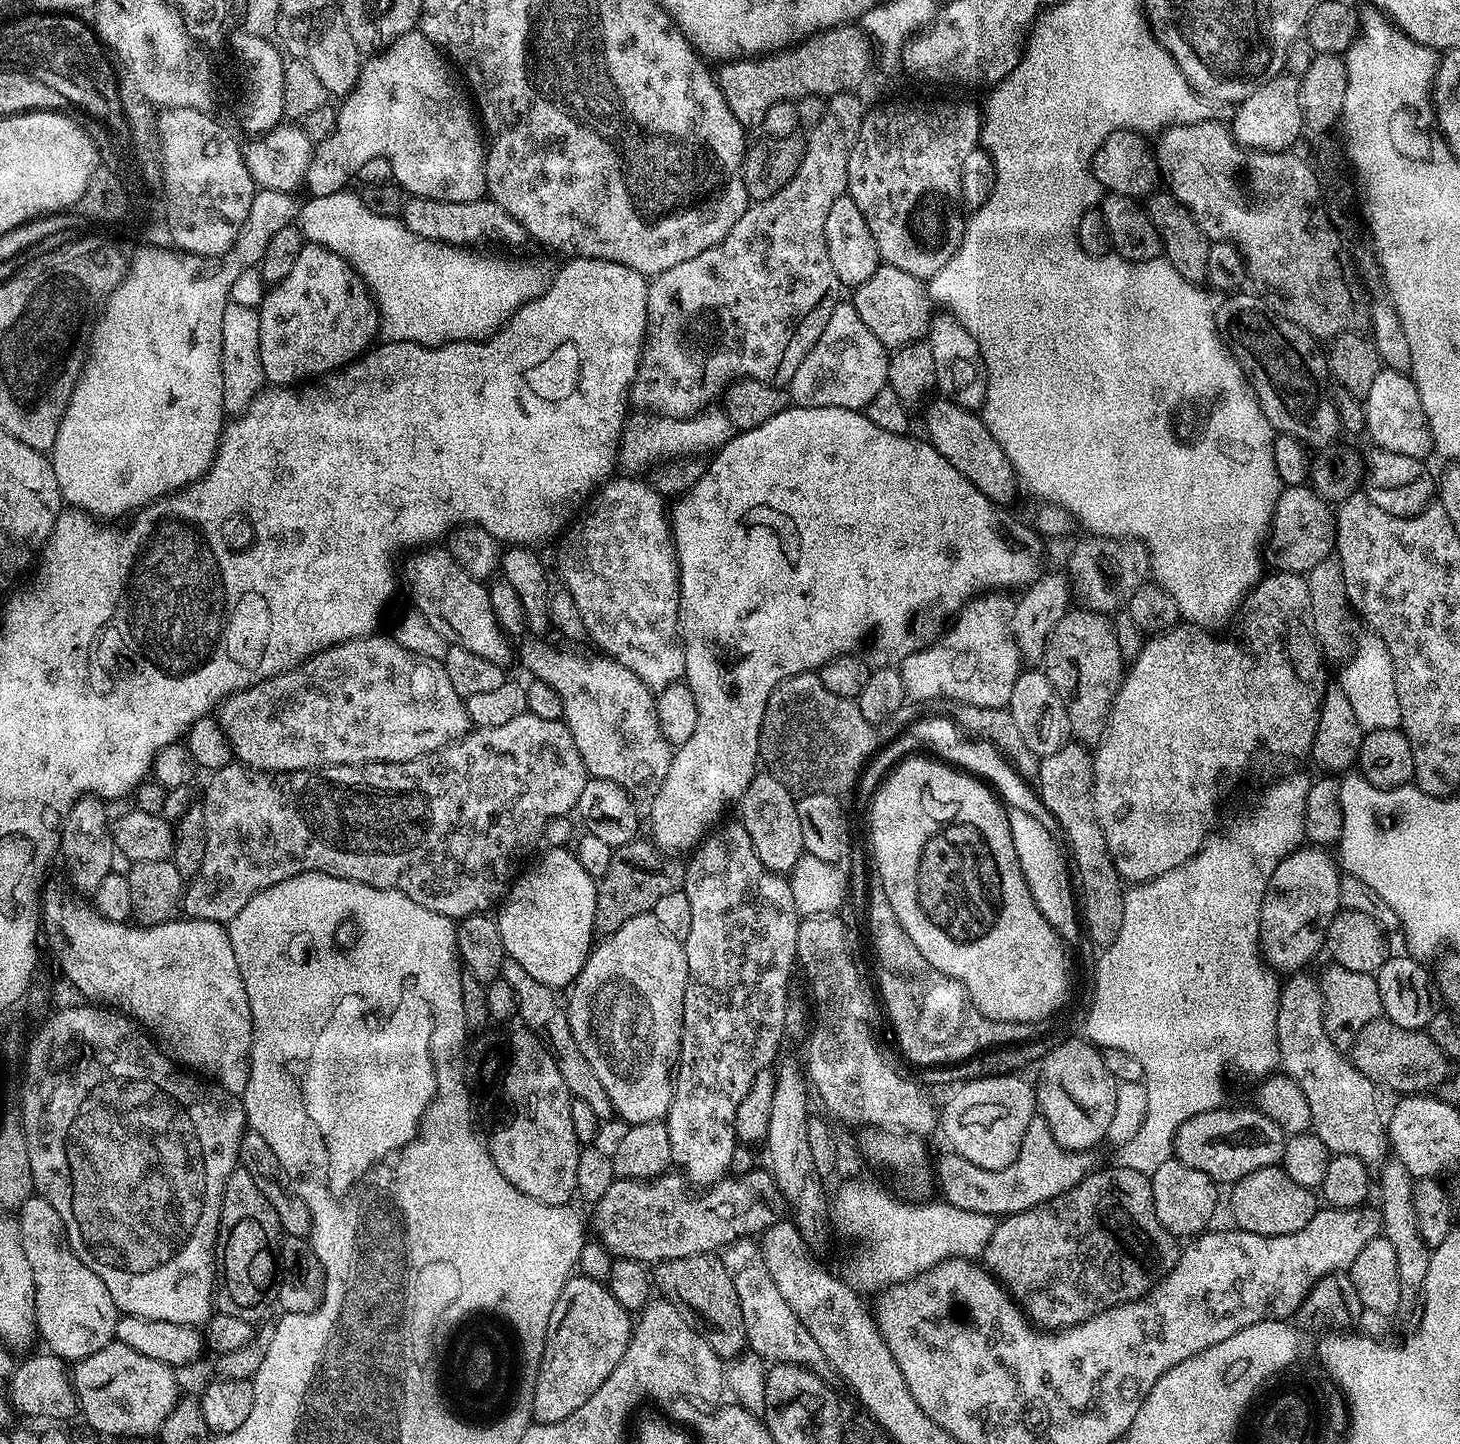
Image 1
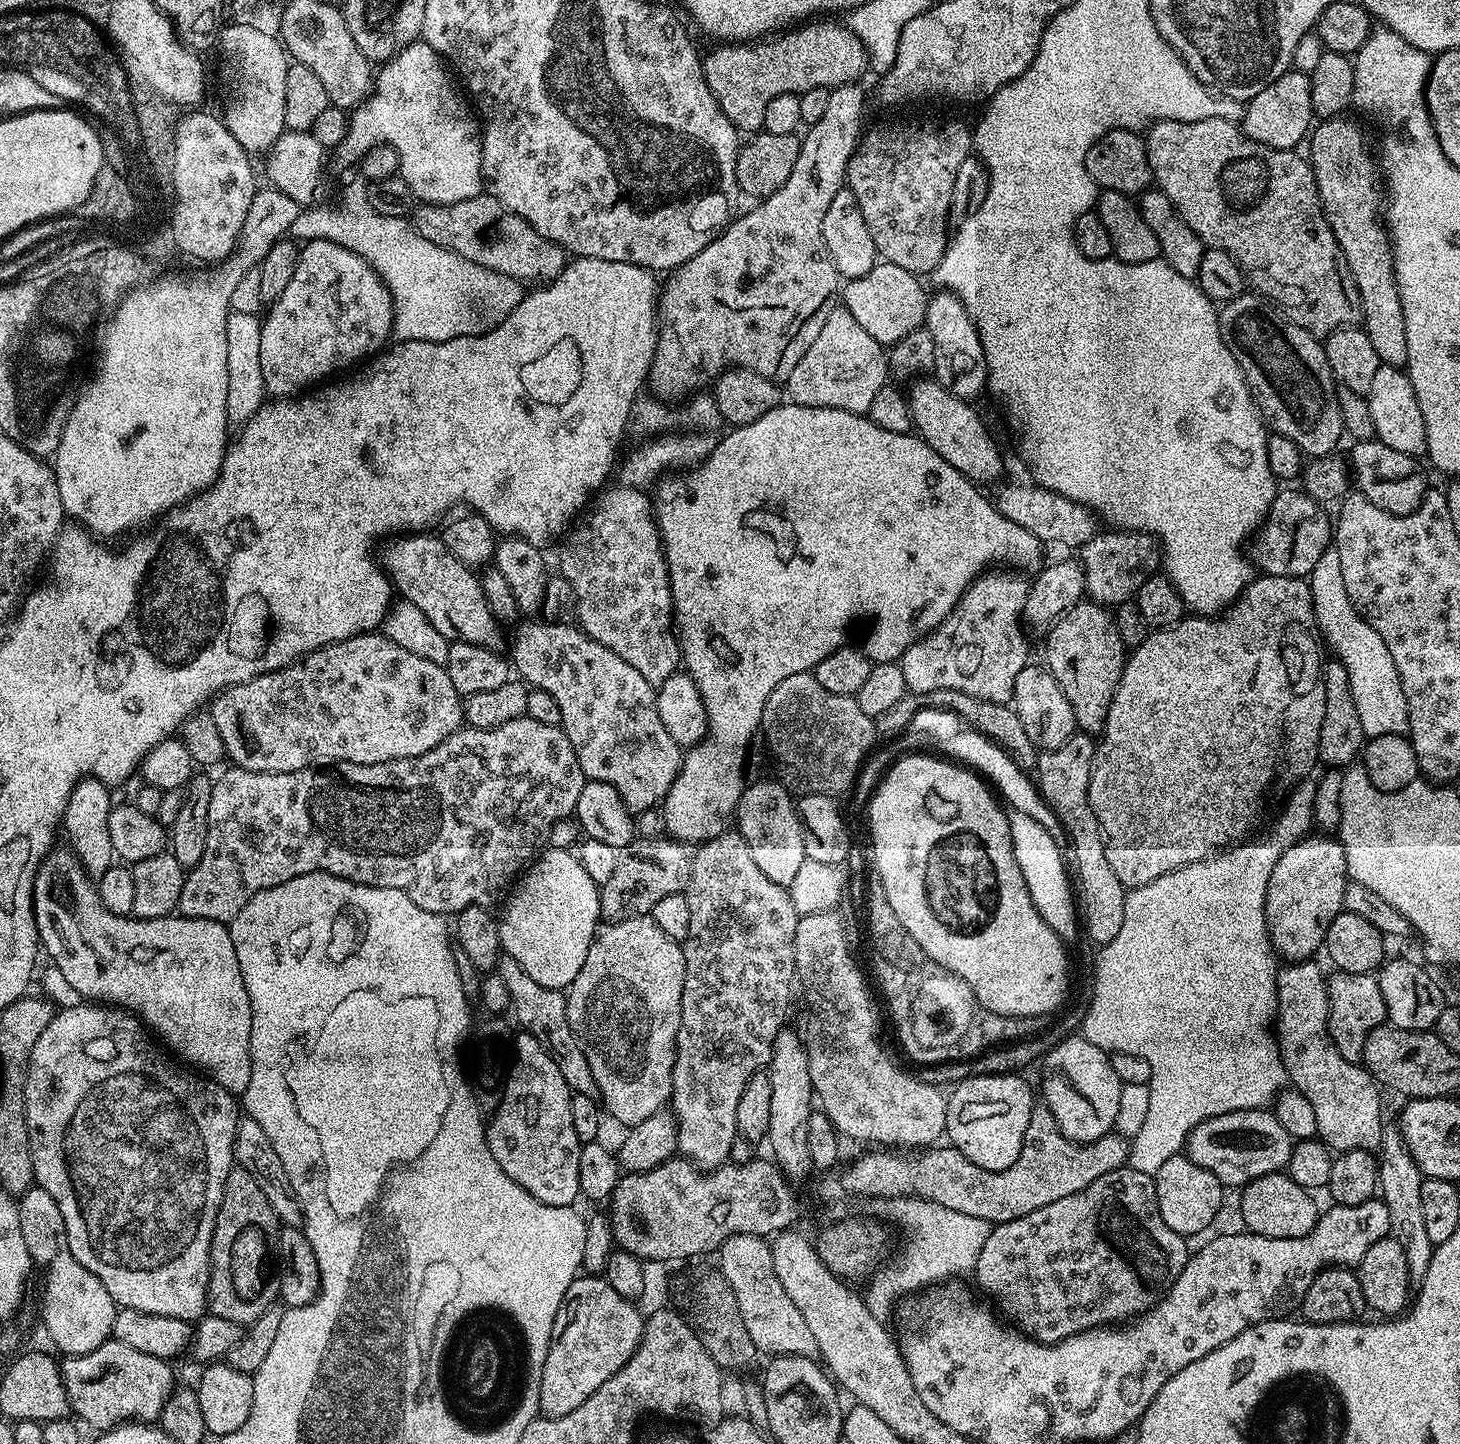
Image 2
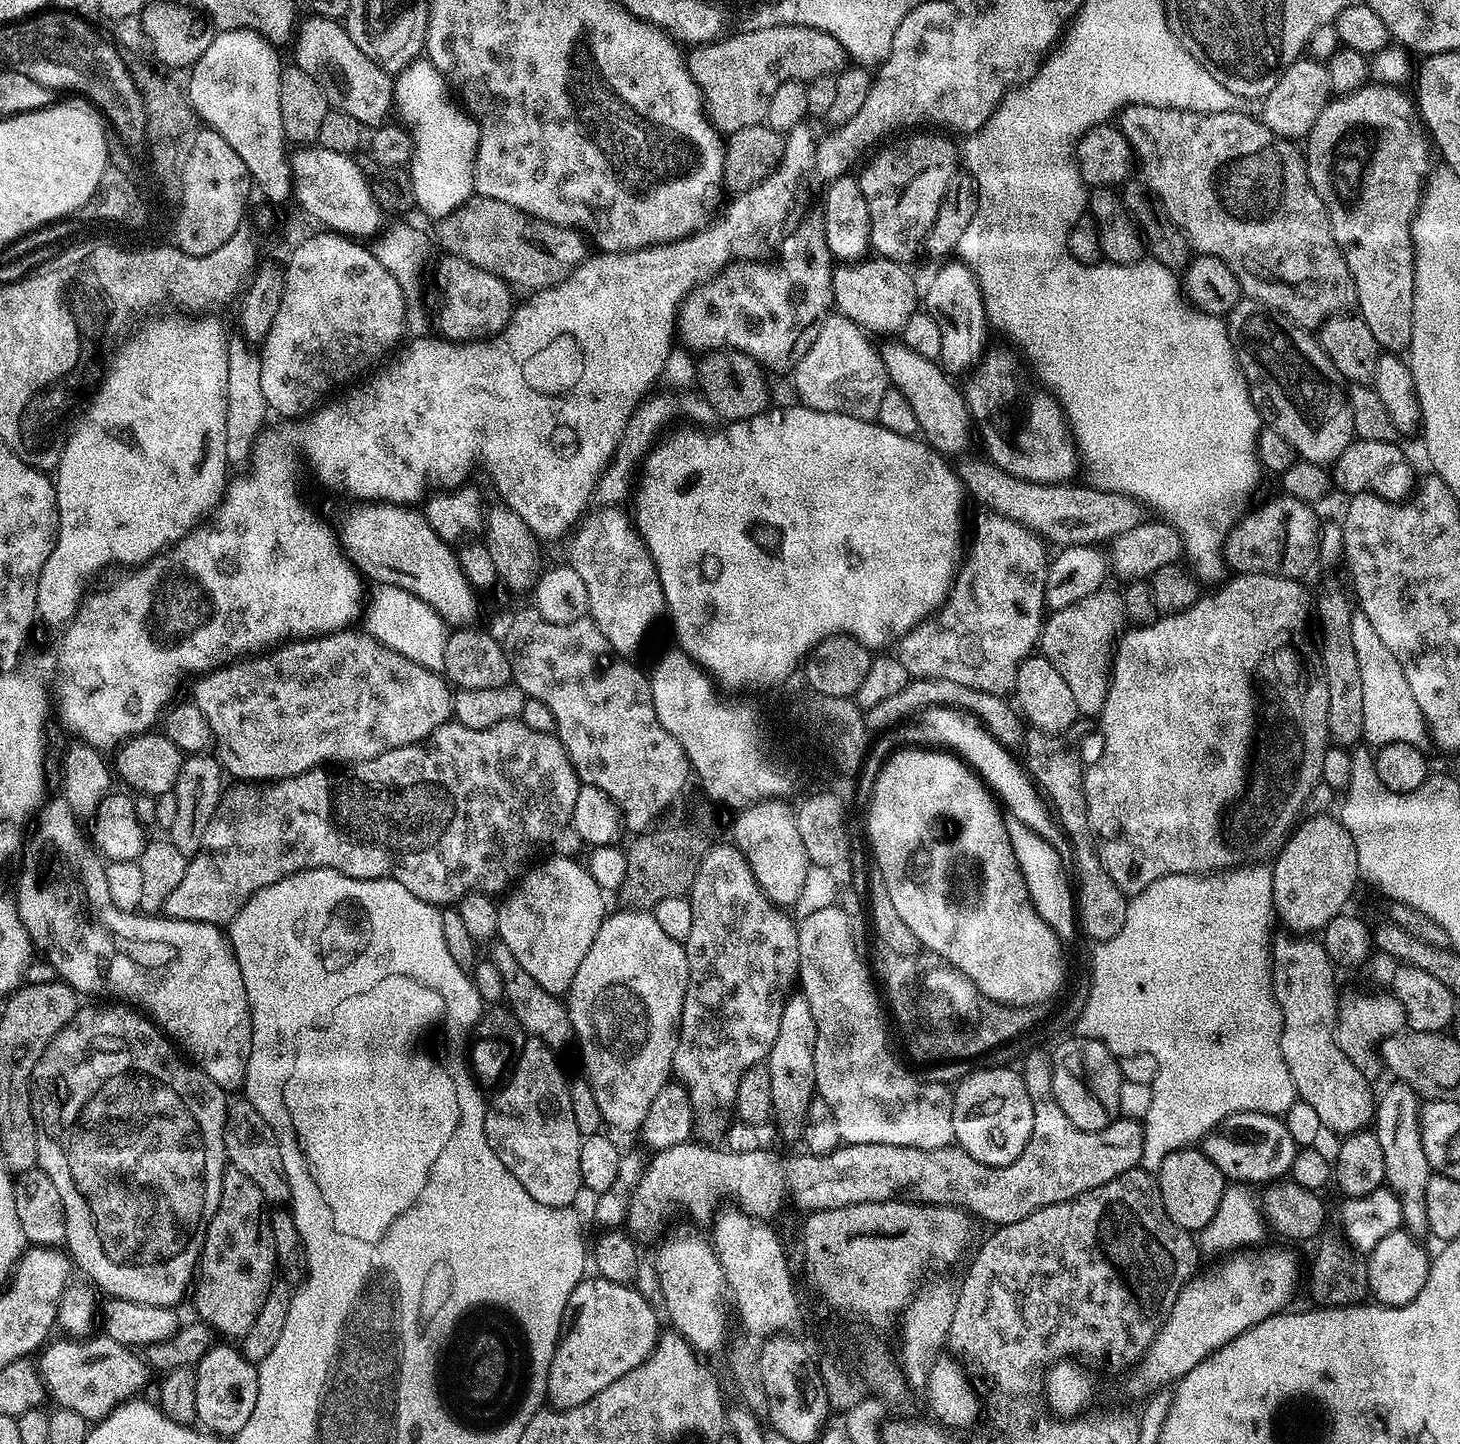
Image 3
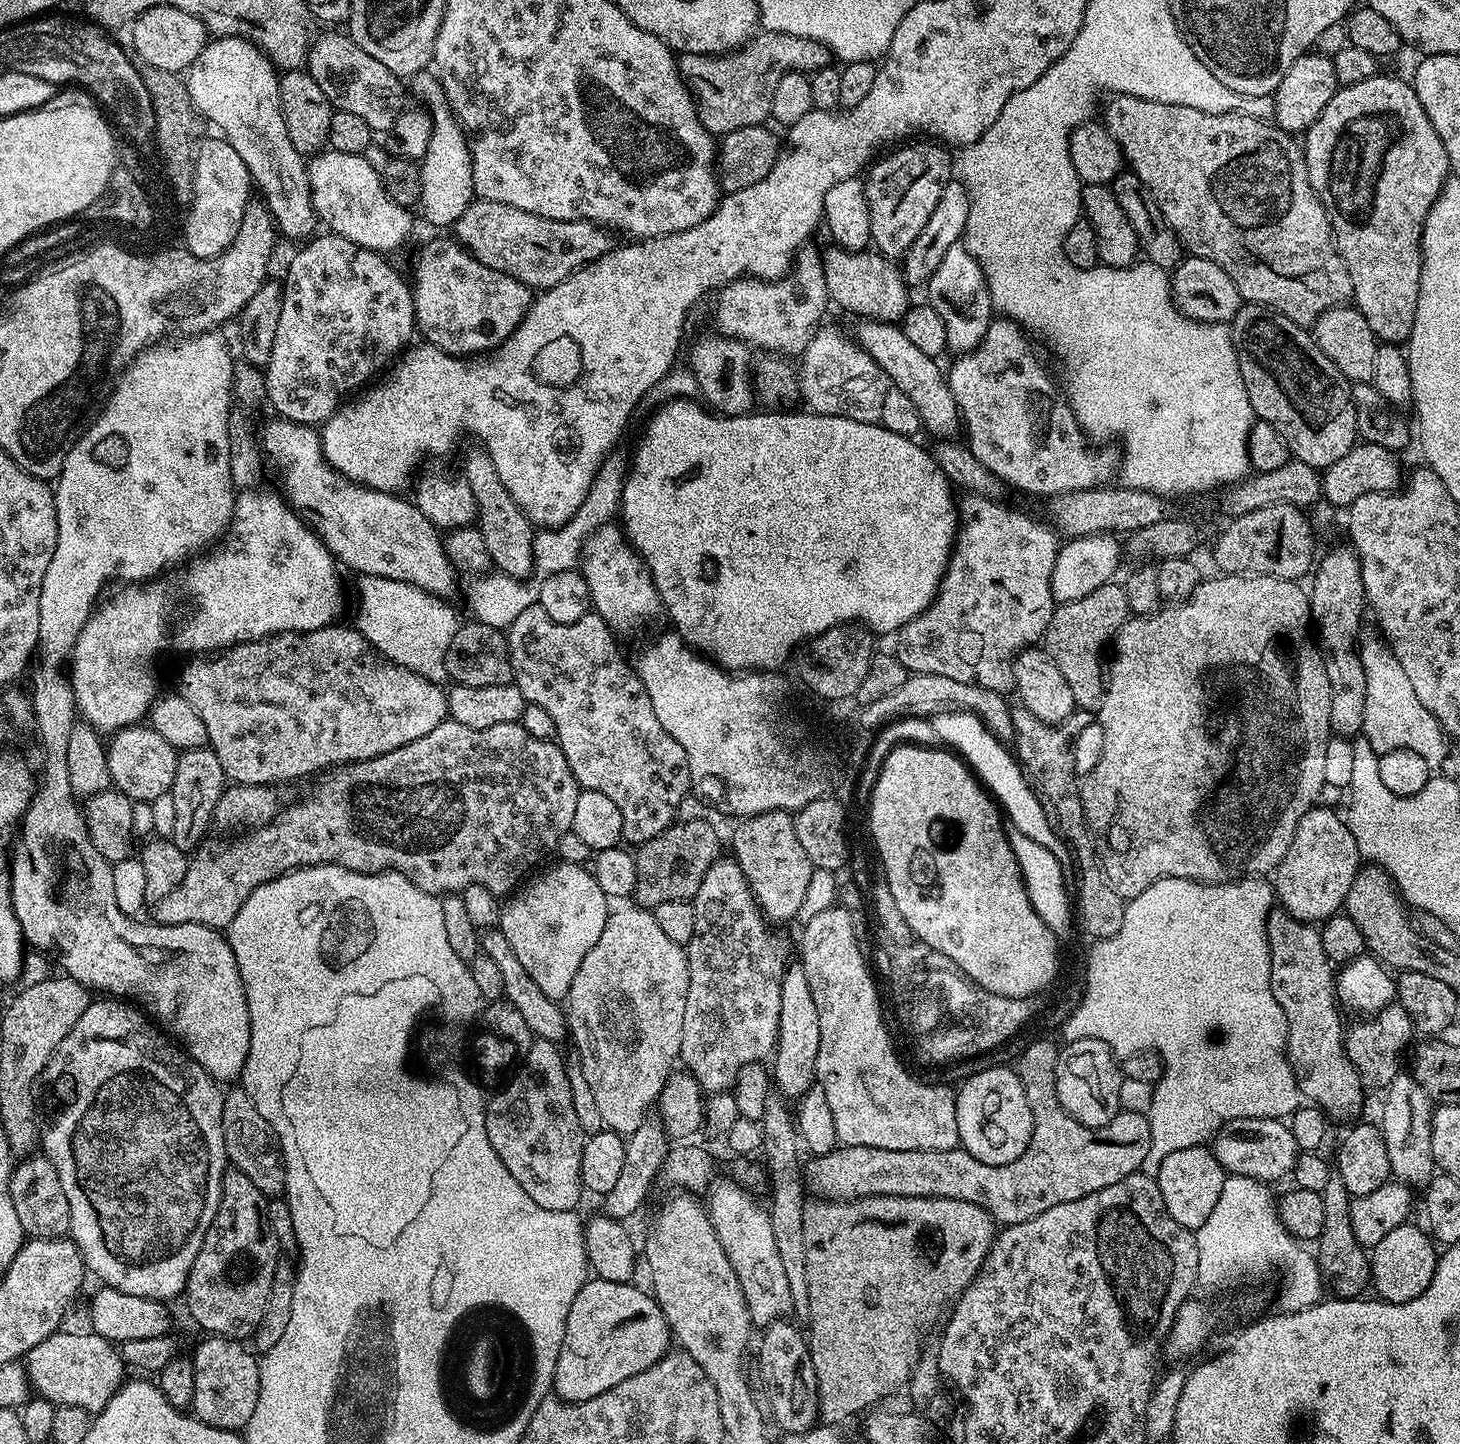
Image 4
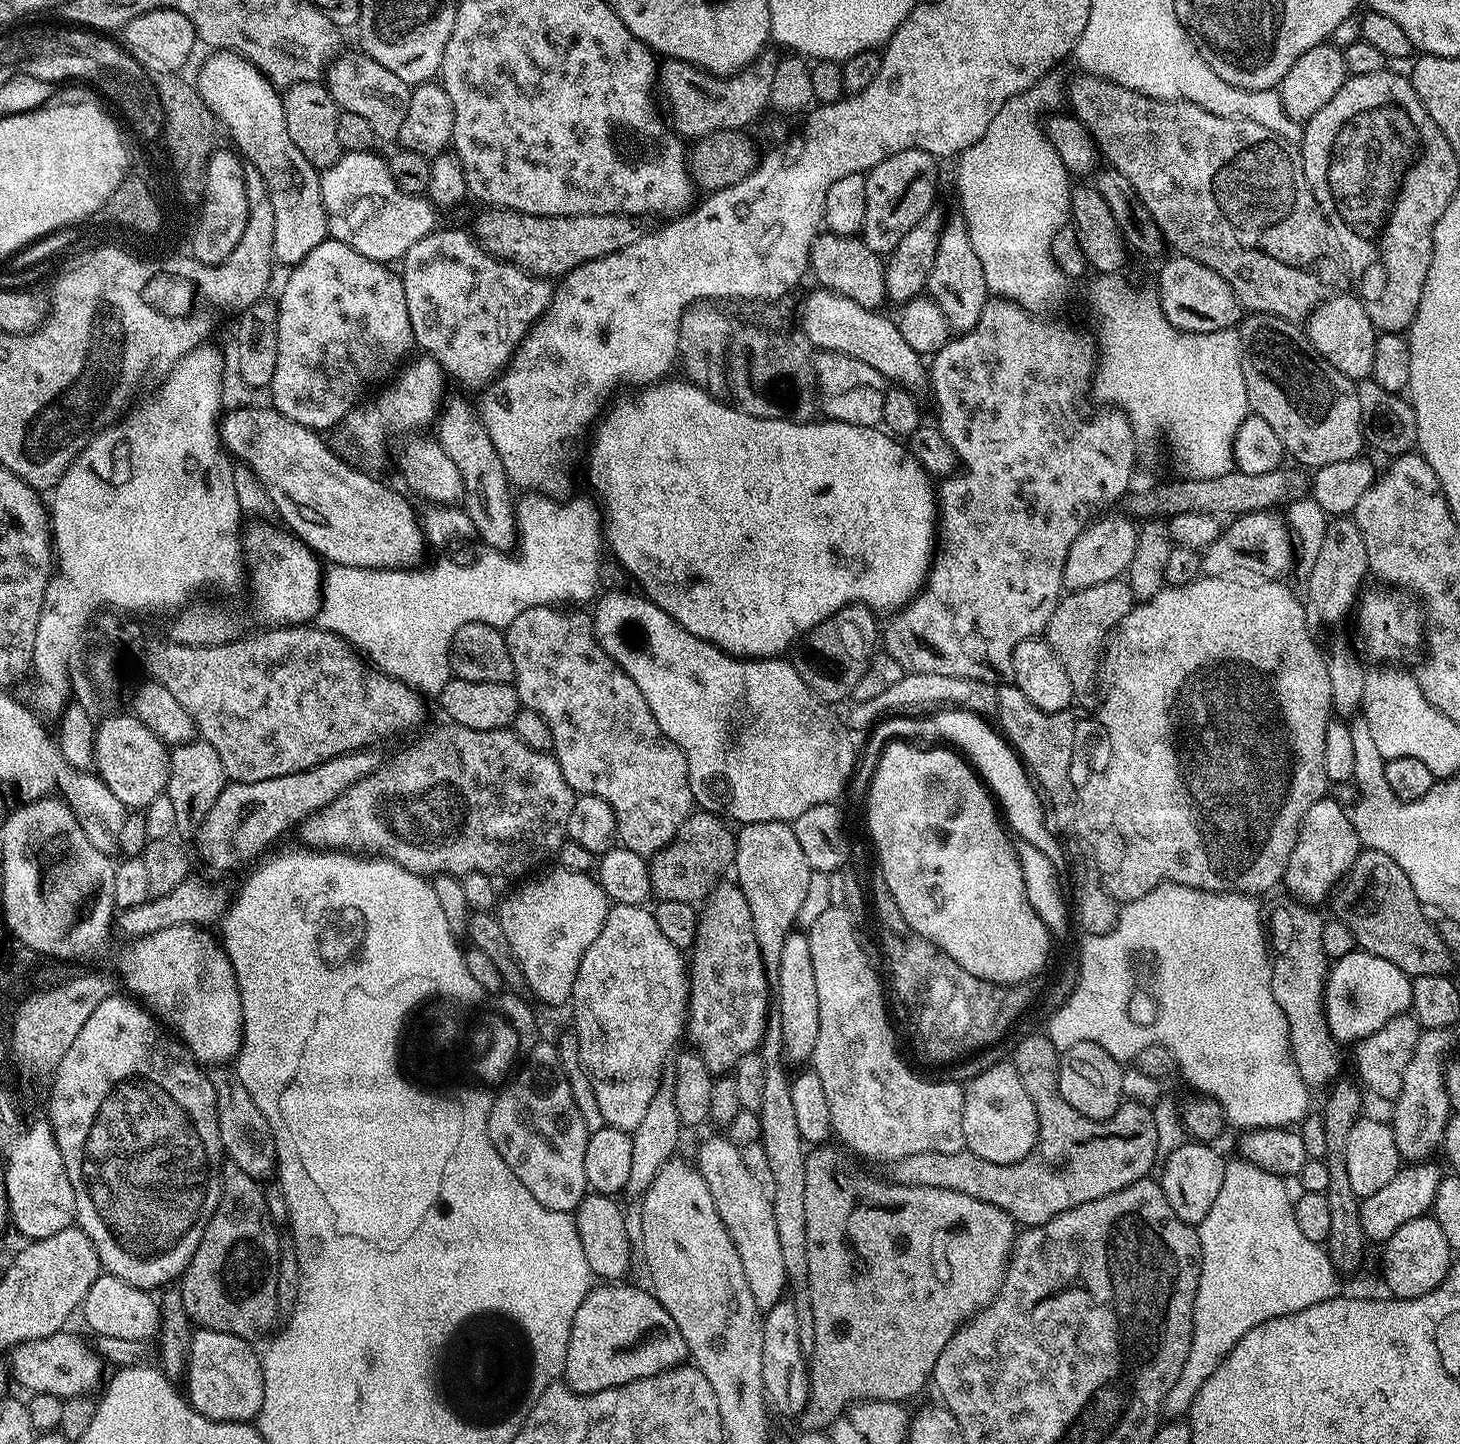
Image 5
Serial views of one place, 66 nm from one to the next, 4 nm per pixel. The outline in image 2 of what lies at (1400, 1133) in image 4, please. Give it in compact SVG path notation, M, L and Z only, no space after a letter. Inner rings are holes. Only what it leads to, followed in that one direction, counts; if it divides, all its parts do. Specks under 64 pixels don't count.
M1392 1126L1385 1127L1384 1137L1380 1140L1378 1163L1380 1165L1378 1192L1386 1210L1390 1210L1391 1235L1402 1246L1402 1250L1406 1250L1409 1277L1419 1282L1423 1280L1430 1266L1434 1247L1426 1235L1426 1226L1422 1223L1422 1182L1426 1177L1414 1162L1410 1150L1404 1144L1403 1136Z

